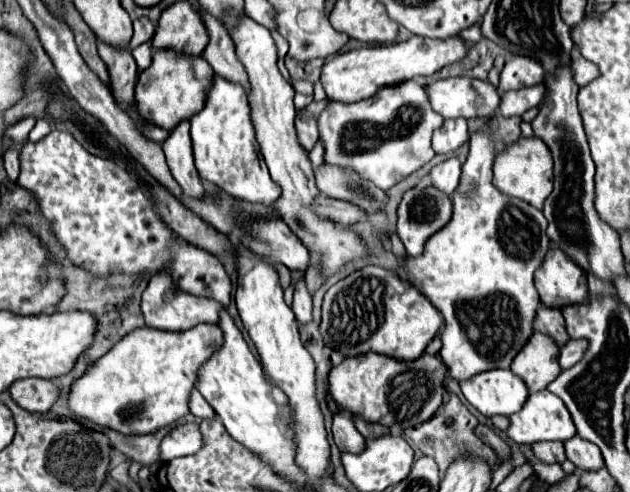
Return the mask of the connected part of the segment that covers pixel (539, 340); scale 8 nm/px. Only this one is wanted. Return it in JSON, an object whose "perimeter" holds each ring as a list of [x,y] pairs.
{"perimeter":[[[535,330],[521,348],[521,352],[513,358],[511,370],[523,378],[529,392],[543,390],[561,372],[557,364],[557,352],[557,342],[547,334]]]}

